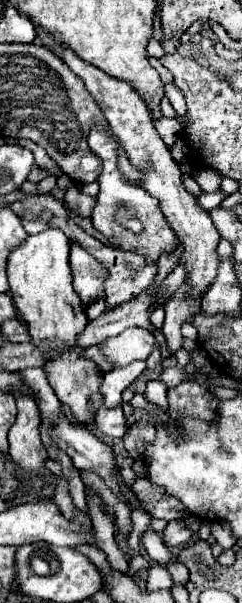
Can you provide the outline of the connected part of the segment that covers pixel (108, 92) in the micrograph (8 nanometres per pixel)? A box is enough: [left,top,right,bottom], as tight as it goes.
[36,26,220,294]

